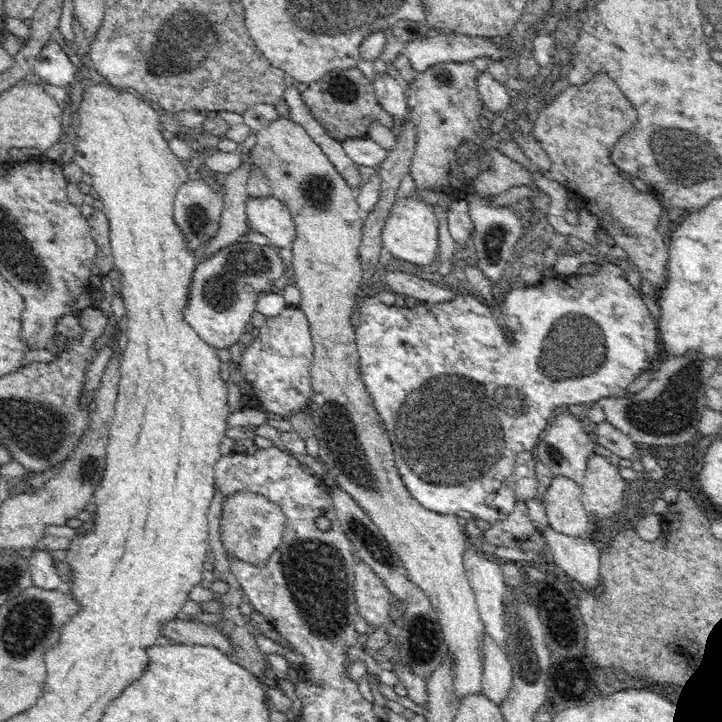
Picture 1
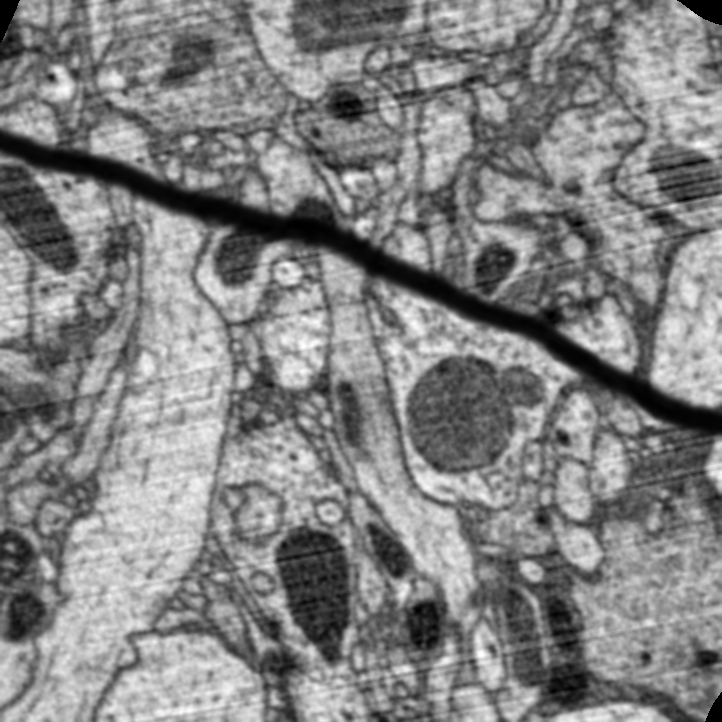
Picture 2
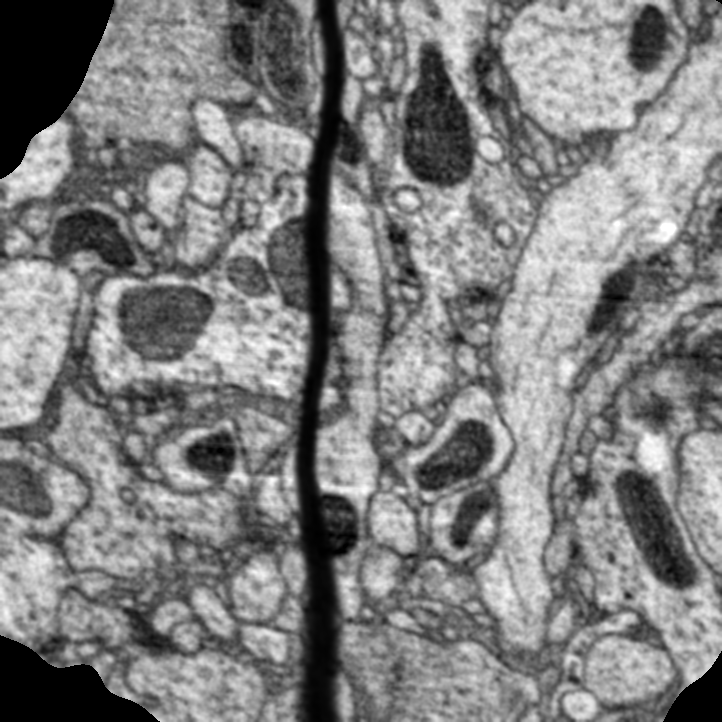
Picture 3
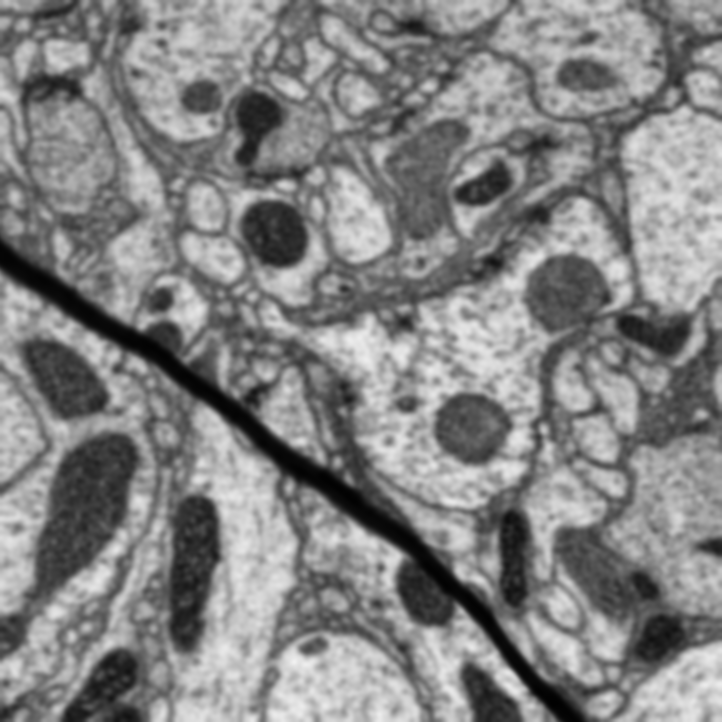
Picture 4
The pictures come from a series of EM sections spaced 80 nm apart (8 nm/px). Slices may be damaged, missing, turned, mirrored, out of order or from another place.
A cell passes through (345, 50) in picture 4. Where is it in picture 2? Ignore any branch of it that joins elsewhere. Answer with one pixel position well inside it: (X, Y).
(495, 110)

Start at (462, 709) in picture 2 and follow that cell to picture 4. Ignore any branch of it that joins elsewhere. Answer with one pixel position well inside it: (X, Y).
(565, 651)

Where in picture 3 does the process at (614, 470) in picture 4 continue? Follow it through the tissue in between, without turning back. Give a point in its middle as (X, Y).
(214, 125)

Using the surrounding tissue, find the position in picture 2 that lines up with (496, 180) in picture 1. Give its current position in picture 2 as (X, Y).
(493, 205)

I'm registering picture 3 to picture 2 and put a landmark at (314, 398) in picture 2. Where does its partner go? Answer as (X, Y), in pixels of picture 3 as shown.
(411, 311)

